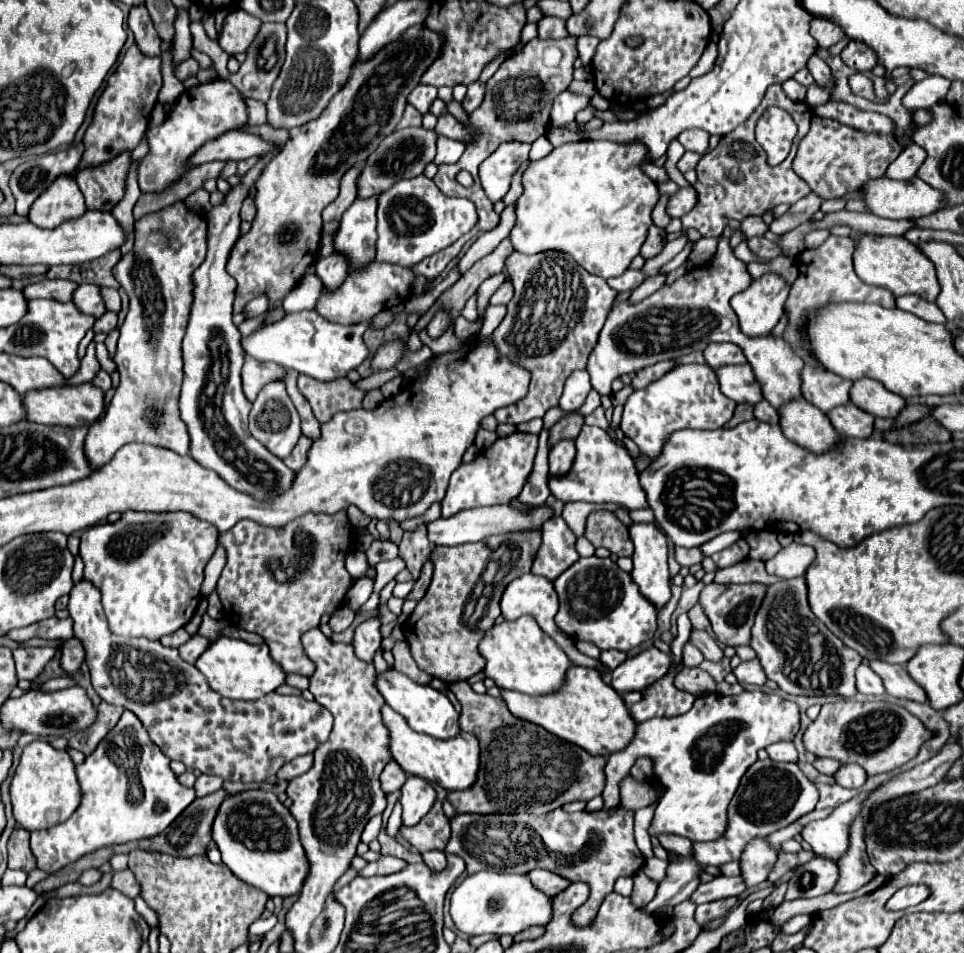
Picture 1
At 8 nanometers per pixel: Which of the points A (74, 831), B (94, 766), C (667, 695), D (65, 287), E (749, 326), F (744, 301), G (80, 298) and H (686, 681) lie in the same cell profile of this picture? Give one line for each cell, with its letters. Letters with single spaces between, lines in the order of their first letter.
A B
C
D
E F
G
H

